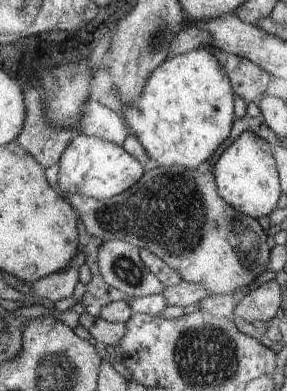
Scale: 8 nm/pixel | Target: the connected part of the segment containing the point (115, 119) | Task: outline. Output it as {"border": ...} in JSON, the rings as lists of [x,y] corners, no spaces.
{"border":[[[205,47],[169,56],[149,76],[144,94],[119,114],[97,100],[85,104],[76,134],[94,136],[121,145],[129,132],[135,132],[152,164],[195,170],[217,152],[229,138],[233,116],[233,88],[227,70]]]}

